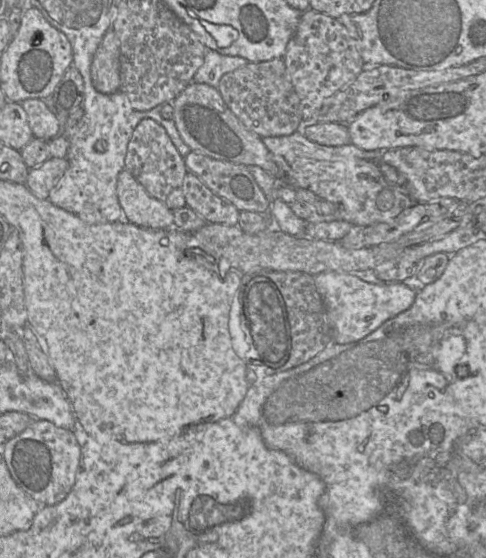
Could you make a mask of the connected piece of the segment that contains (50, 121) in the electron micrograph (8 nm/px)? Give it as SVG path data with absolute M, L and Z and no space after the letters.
M26 99L20 102L27 113L28 121L35 138L50 141L61 134L61 126L56 117L41 99Z

